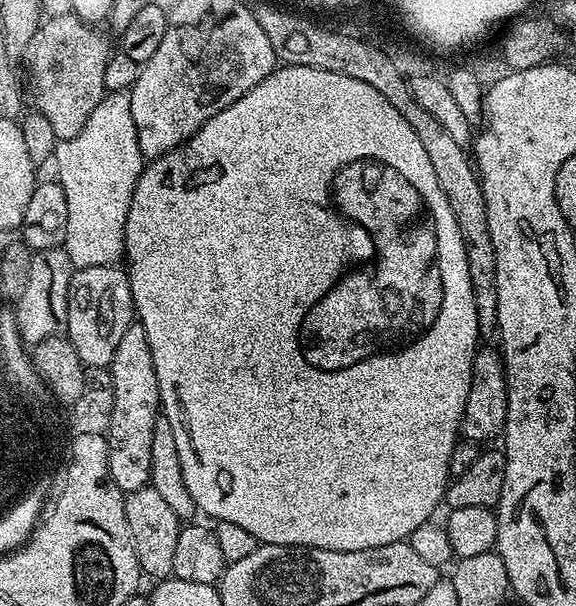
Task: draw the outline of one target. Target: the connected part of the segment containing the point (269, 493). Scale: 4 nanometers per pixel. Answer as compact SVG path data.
M283 64L283 65L280 65L280 66L279 66L279 67L278 67L278 68L277 68L277 69L276 69L276 70L275 70L275 71L273 71L273 72L272 72L272 73L271 73L271 74L270 74L270 75L269 75L269 77L268 77L268 78L266 78L266 79L265 79L265 80L261 80L261 84L257 84L257 88L253 88L253 89L252 89L252 90L250 90L250 91L249 91L249 92L245 92L245 96L241 96L241 100L237 100L237 101L236 101L236 102L234 102L234 103L233 103L233 104L229 104L229 108L225 108L225 109L224 109L224 110L222 110L222 111L221 111L221 112L217 112L217 116L213 116L213 120L209 120L209 121L208 121L208 122L207 122L207 123L205 123L205 124L204 124L204 125L203 125L203 127L201 127L201 129L200 129L200 130L198 130L198 131L197 131L197 133L196 133L196 134L194 134L194 136L193 136L193 137L192 137L192 138L190 138L190 140L188 140L188 141L187 141L187 142L185 142L185 143L183 143L183 145L182 145L182 146L180 146L180 147L179 147L179 149L177 149L177 150L171 150L171 151L170 151L170 152L168 152L168 154L162 154L162 156L161 156L161 157L159 157L159 158L153 158L153 159L150 159L150 161L148 161L148 162L147 162L147 163L146 163L146 165L144 165L144 168L143 168L143 171L142 171L142 172L140 172L140 173L139 173L139 179L138 179L138 180L137 180L137 184L136 184L136 185L135 185L135 187L134 187L134 188L133 188L133 200L132 200L132 201L131 201L131 203L130 203L130 204L129 204L129 216L128 216L128 217L127 217L127 219L126 219L126 220L125 220L125 240L124 240L124 241L123 241L123 248L124 248L124 251L125 251L125 269L126 269L126 272L127 272L127 279L128 279L128 280L129 280L129 284L130 284L130 285L131 285L131 295L132 295L132 296L133 296L133 300L134 300L134 301L135 301L135 313L136 313L136 315L137 315L137 322L138 322L138 325L140 325L140 326L143 326L143 327L144 327L144 328L145 328L145 338L146 338L146 339L147 339L147 340L149 340L149 348L150 348L150 349L151 349L151 351L152 351L152 352L153 352L153 368L154 368L154 369L155 369L155 371L156 371L156 372L157 372L157 386L158 386L158 388L159 388L159 400L160 400L160 403L161 403L161 414L162 414L162 417L164 417L164 418L167 418L167 419L168 419L168 420L169 420L169 428L173 428L173 441L174 441L174 442L176 442L176 443L177 443L177 456L181 456L181 476L185 476L185 488L189 488L189 496L193 496L193 500L194 500L194 501L195 501L195 509L196 509L196 511L198 511L198 513L199 513L199 514L200 514L200 515L202 515L202 514L208 514L208 516L209 516L209 517L211 517L211 520L214 520L214 521L215 521L215 522L228 522L228 523L229 523L229 524L237 524L237 525L239 525L239 527L241 527L241 528L246 528L246 529L247 529L247 530L248 530L248 531L249 531L249 532L253 532L253 536L254 536L254 537L255 537L255 539L257 539L257 541L259 541L259 542L260 542L260 544L266 544L266 545L268 545L268 546L316 546L316 547L317 547L317 548L325 548L325 549L326 549L326 550L340 550L340 551L341 551L341 552L357 552L357 551L358 551L358 550L364 550L364 549L365 549L365 548L381 548L381 547L382 547L382 546L384 546L384 545L385 545L385 544L393 544L393 543L394 543L394 542L401 542L401 541L404 541L404 540L407 540L407 539L410 539L410 537L411 537L411 533L412 533L412 532L413 532L413 528L417 528L417 527L418 527L418 526L420 526L420 525L421 525L421 524L425 524L425 523L426 523L426 522L427 522L427 521L429 521L429 519L430 519L430 518L431 518L431 517L432 517L432 515L434 515L434 514L431 514L431 513L433 513L433 512L434 512L434 510L435 510L435 509L437 509L437 508L438 508L438 506L439 506L439 502L440 502L440 506L441 506L441 503L442 503L442 502L443 502L443 501L444 501L444 498L445 498L445 495L446 495L446 492L447 492L447 483L448 483L448 481L449 481L449 479L450 479L450 478L451 478L451 473L450 473L450 472L449 472L449 460L450 460L450 459L451 459L451 457L452 457L452 456L453 456L453 448L454 448L454 447L455 447L455 443L456 443L456 442L458 442L458 441L460 441L460 438L461 438L461 435L460 435L460 432L459 432L459 425L461 425L461 423L463 423L463 413L464 413L464 412L465 412L465 396L469 396L469 380L470 380L470 379L471 379L471 369L472 369L472 368L473 368L473 356L474 356L474 355L475 355L475 351L476 351L476 349L477 349L477 347L478 347L478 346L479 346L479 345L480 345L480 342L479 342L479 341L481 341L481 335L480 335L480 333L479 333L479 321L478 321L478 320L477 320L477 308L476 308L476 307L475 307L475 301L474 301L474 300L473 300L473 284L469 284L469 264L468 264L468 263L466 263L466 261L465 261L465 244L461 244L461 232L457 232L457 220L453 220L453 211L451 211L451 210L450 210L450 208L449 208L449 200L445 200L445 192L441 192L441 184L437 184L437 175L435 175L435 173L433 173L433 163L431 163L431 161L429 161L429 155L428 155L428 154L426 154L426 153L425 153L425 147L424 147L424 146L422 146L422 144L421 144L421 140L417 140L417 132L413 132L413 128L409 128L409 120L405 120L405 116L401 116L401 112L397 112L397 108L393 108L393 104L389 104L389 100L385 100L385 96L381 96L381 92L377 92L377 88L369 88L369 84L365 84L365 83L364 83L364 82L362 82L362 81L361 81L361 80L352 80L352 78L351 78L351 77L350 77L350 76L337 76L337 72L321 72L321 68L305 68L305 67L304 67L304 66L288 66L288 65L286 65L286 64Z

